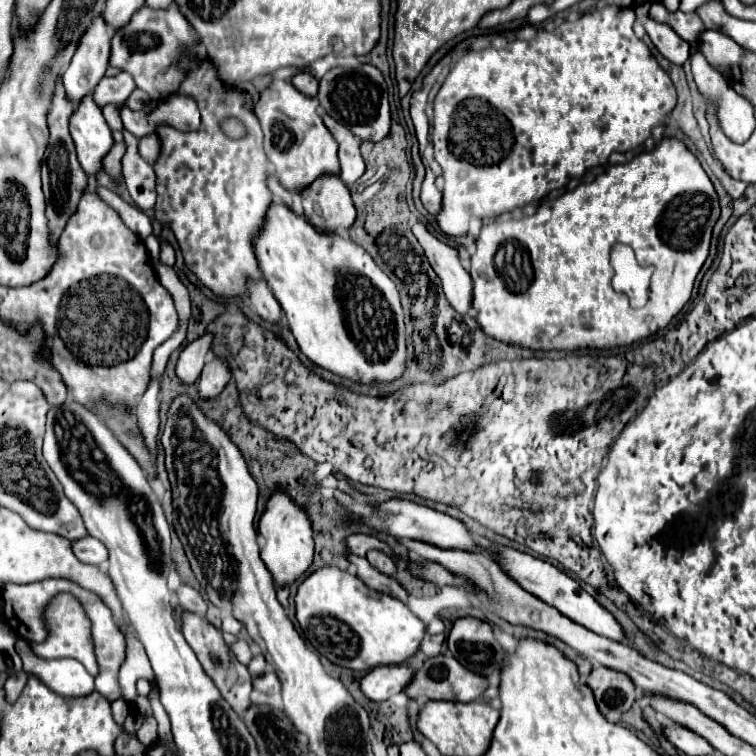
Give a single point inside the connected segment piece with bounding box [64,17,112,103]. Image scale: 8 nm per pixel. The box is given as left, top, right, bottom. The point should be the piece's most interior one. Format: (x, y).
(90, 61)

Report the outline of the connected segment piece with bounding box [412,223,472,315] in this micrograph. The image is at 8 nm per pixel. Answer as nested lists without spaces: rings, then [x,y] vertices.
[[[414,223],[412,231],[418,243],[422,245],[428,263],[440,277],[448,303],[458,313],[462,315],[468,313],[472,309],[472,281],[470,281],[470,275],[460,265],[456,249],[436,239],[432,233],[428,233],[428,229],[422,223]]]

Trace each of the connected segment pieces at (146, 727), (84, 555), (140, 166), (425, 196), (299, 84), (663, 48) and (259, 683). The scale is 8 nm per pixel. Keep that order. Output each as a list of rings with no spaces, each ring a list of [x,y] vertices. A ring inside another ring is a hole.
[[[148,716],[144,719],[142,726],[140,727],[140,731],[136,733],[136,737],[144,743],[144,745],[152,745],[152,743],[156,743],[156,739],[158,739],[157,735],[157,721],[153,716]]]
[[[86,535],[80,537],[76,541],[72,541],[72,551],[74,555],[82,561],[82,563],[90,563],[90,565],[102,565],[108,561],[108,551],[104,547],[104,543],[100,543],[98,539]]]
[[[124,131],[126,141],[126,155],[122,157],[122,173],[128,187],[130,197],[134,199],[136,207],[148,211],[156,203],[156,175],[152,165],[148,165],[138,153],[138,139]]]
[[[426,167],[426,179],[424,179],[424,183],[422,183],[420,201],[422,201],[422,205],[424,205],[424,209],[426,209],[428,213],[436,213],[436,211],[440,209],[440,191],[438,191],[438,187],[434,185],[434,181],[436,181],[436,177],[434,177],[432,169]]]
[[[300,71],[298,75],[294,75],[292,85],[294,85],[300,93],[304,93],[304,95],[308,95],[308,97],[316,97],[316,93],[318,93],[318,79],[316,79],[312,73],[308,73],[308,71]]]
[[[638,5],[635,8],[637,20],[644,25],[648,37],[652,39],[652,43],[656,45],[656,49],[674,65],[682,65],[688,57],[690,57],[690,45],[680,39],[668,25],[664,23],[656,23],[648,17],[648,5]]]
[[[264,673],[256,679],[252,679],[252,685],[254,685],[254,689],[258,689],[262,693],[278,693],[280,691],[280,681],[274,673]]]

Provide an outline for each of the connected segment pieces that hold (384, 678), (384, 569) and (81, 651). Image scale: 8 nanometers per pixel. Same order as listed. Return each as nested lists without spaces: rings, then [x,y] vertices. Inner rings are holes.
[[[388,665],[388,667],[374,667],[360,679],[360,691],[370,699],[370,701],[386,701],[392,695],[400,693],[400,687],[408,683],[408,667],[404,665]]]
[[[370,551],[370,553],[366,555],[366,559],[370,561],[372,567],[376,567],[380,573],[384,573],[384,575],[388,575],[388,577],[392,577],[392,575],[396,573],[396,563],[394,563],[392,559],[388,559],[386,555],[380,555],[378,551]]]
[[[58,593],[50,599],[48,607],[44,609],[48,637],[46,641],[32,645],[36,655],[44,659],[76,658],[86,667],[89,674],[98,675],[98,664],[94,657],[94,645],[92,645],[92,623],[80,605],[80,601],[72,593]],[[96,670],[96,671],[95,671]]]

